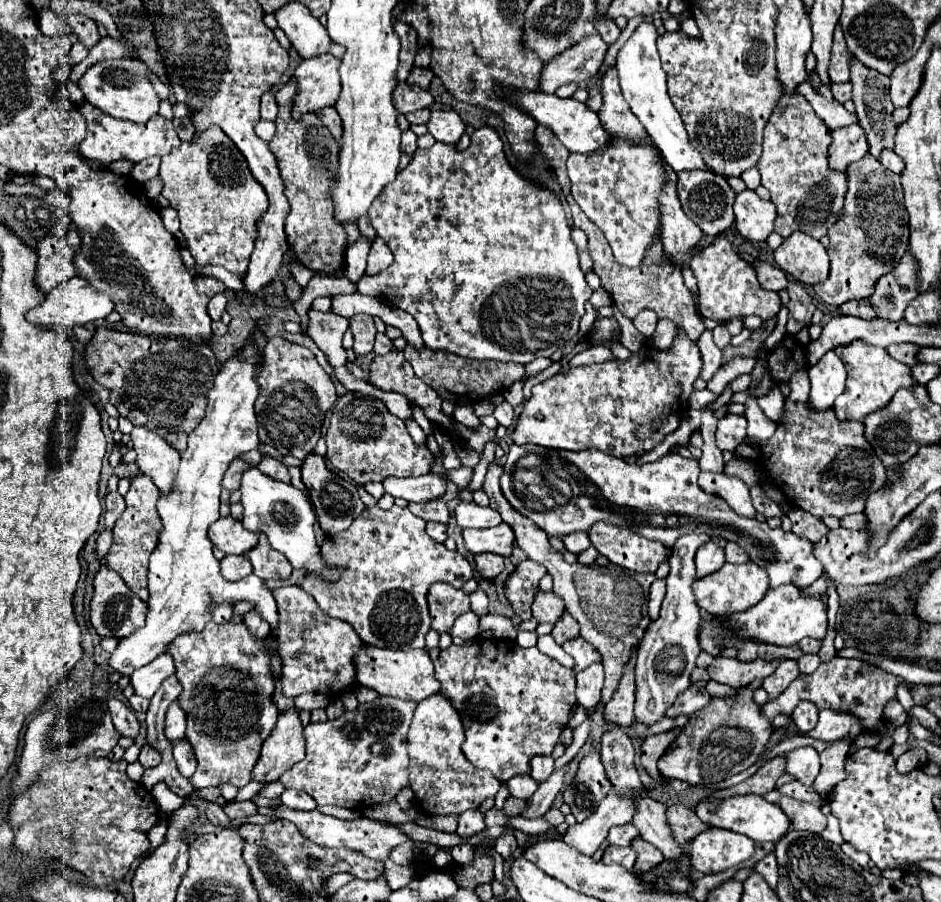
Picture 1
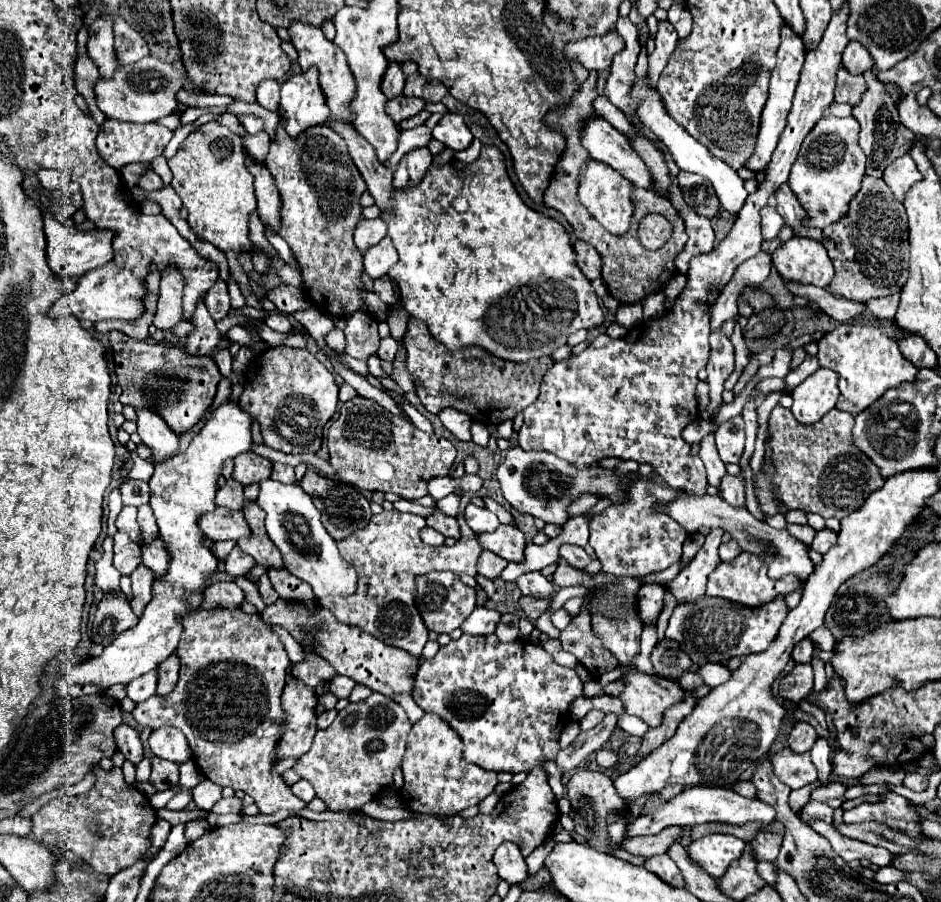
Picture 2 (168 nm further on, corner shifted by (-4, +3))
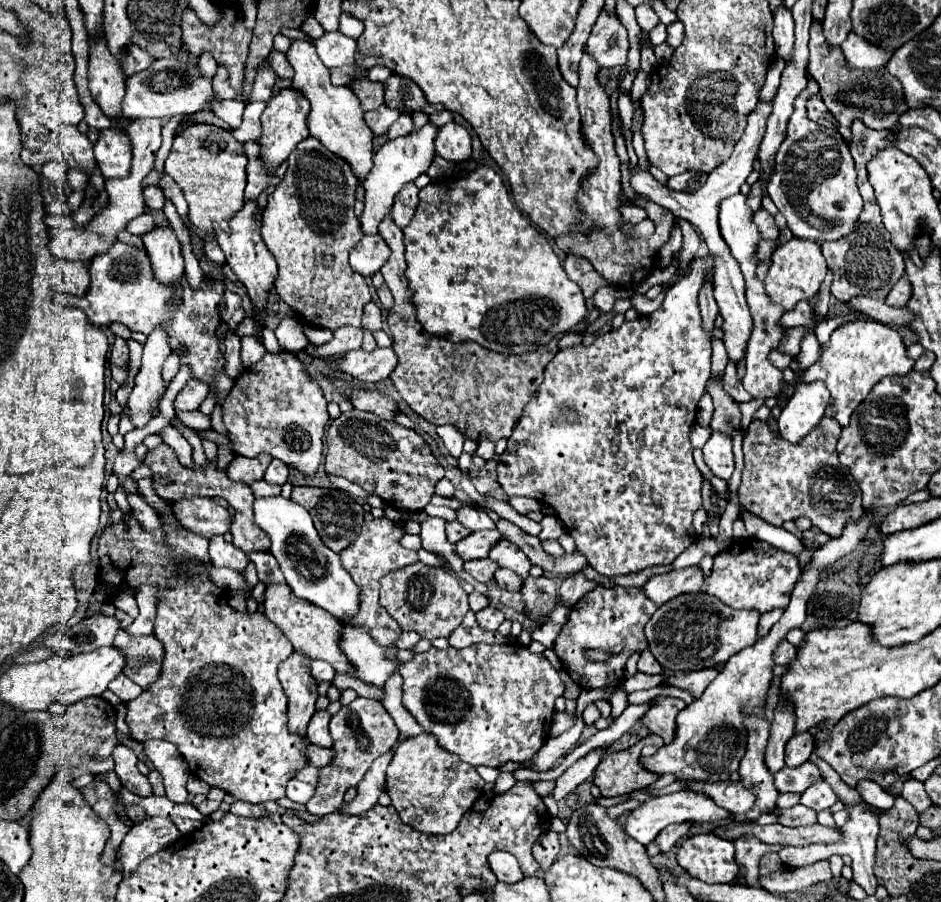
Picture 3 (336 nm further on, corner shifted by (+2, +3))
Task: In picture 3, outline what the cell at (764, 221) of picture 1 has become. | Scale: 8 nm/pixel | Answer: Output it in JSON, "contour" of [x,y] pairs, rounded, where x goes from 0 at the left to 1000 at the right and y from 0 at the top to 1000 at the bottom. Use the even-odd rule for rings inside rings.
{"contour":[[[812,231],[801,237],[801,248],[806,251],[806,257],[808,257],[810,266],[825,266],[827,259],[829,259],[829,253],[825,251],[823,239],[816,237]]]}

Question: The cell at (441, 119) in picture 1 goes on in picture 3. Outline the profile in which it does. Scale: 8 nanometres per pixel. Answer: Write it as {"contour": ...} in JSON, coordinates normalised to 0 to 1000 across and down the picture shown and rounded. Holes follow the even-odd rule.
{"contour":[[[476,135],[465,142],[461,162],[463,162],[463,171],[478,180],[493,180],[502,171],[499,149],[495,142],[491,142],[485,135]]]}

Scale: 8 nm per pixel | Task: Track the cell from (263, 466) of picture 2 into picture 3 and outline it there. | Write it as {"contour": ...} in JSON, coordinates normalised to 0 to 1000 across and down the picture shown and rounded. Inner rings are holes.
{"contour":[[[251,503],[249,510],[242,514],[242,530],[251,532],[251,534],[259,534],[259,537],[278,532],[287,510],[289,508],[285,503],[276,503],[272,508],[261,508],[261,506]]]}

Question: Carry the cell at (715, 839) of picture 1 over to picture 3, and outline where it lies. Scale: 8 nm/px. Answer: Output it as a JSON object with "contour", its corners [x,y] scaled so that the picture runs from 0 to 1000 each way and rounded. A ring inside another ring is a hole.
{"contour":[[[742,925],[729,929],[721,940],[721,958],[752,980],[780,978],[784,960],[780,956],[780,936],[761,925]]]}

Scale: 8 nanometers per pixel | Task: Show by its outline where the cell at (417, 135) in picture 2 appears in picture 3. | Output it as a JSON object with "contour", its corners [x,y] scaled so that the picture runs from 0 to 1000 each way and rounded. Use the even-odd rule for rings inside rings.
{"contour":[[[453,137],[431,151],[412,155],[400,171],[397,171],[397,184],[389,195],[387,208],[389,208],[389,222],[387,222],[387,235],[383,239],[383,251],[387,259],[402,259],[402,248],[406,246],[412,228],[417,228],[419,217],[429,208],[429,204],[442,200],[448,191],[455,188],[461,175],[461,153],[463,153],[463,140]]]}

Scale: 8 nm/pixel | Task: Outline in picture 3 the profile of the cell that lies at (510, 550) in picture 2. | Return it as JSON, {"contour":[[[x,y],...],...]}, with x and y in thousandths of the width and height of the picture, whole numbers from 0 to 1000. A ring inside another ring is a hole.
{"contour":[[[531,596],[527,601],[527,605],[523,605],[523,610],[521,610],[519,616],[525,623],[529,623],[533,630],[542,630],[550,639],[555,639],[555,641],[559,641],[561,632],[565,630],[565,625],[561,623],[561,616],[550,605],[546,605],[544,601],[540,601],[538,596]]]}

